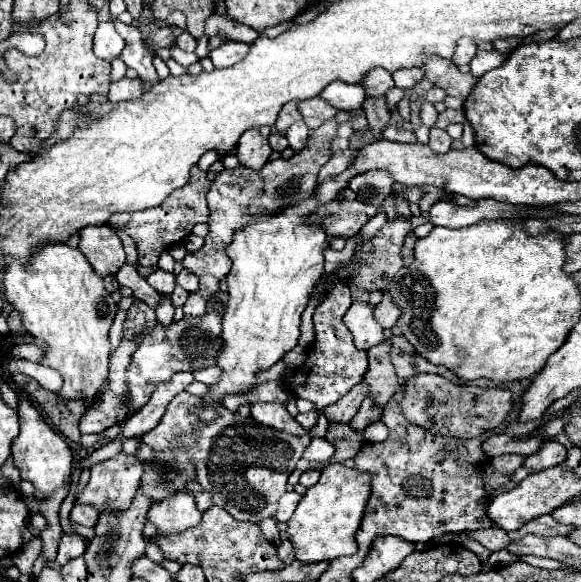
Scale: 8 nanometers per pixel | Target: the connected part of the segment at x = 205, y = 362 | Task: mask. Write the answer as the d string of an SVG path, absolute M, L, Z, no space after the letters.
M210 311L202 317L184 317L182 321L172 323L168 329L160 323L150 331L138 335L134 341L138 343L138 351L132 357L128 367L128 387L130 387L130 409L138 411L144 407L156 389L158 383L168 381L178 371L194 371L202 367L210 367L216 363L216 355L220 351L220 331L222 331L222 315Z

